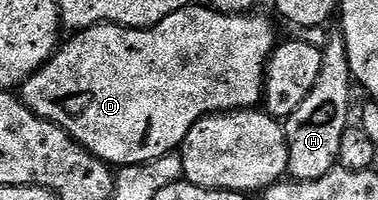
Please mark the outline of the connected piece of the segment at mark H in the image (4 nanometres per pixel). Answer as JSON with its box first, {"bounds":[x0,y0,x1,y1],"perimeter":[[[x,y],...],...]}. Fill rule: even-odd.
{"bounds":[283,32,355,182],"perimeter":[[[334,32],[323,42],[321,55],[323,68],[319,72],[315,88],[311,88],[307,100],[303,100],[303,104],[299,104],[293,115],[283,122],[285,139],[289,145],[287,174],[290,179],[299,182],[319,180],[335,169],[338,165],[339,143],[343,140],[343,132],[351,125],[349,105],[353,102],[355,79],[349,67],[344,34]]]}

